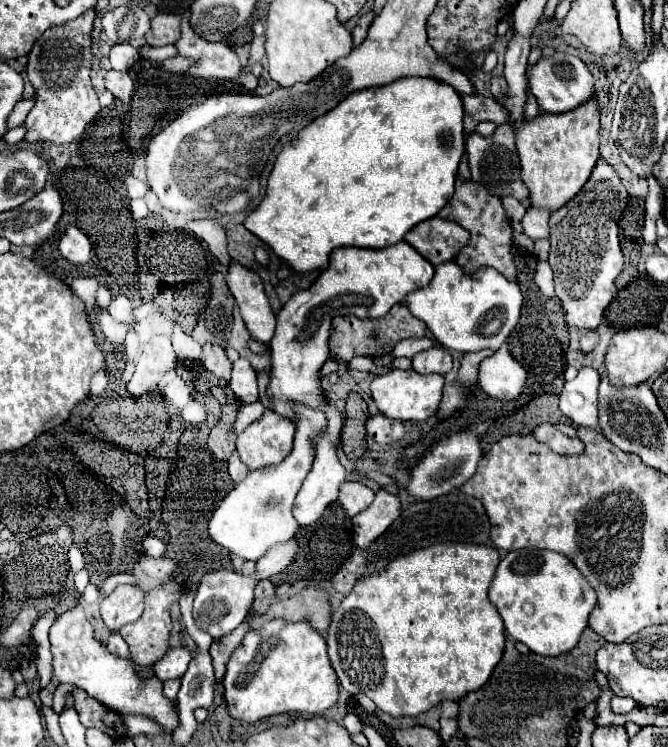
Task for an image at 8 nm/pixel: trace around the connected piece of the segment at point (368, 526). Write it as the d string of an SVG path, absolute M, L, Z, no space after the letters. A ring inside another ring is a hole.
M378 488L374 502L360 514L352 518L354 526L354 544L358 548L368 548L372 540L376 540L402 512L400 500L396 494Z

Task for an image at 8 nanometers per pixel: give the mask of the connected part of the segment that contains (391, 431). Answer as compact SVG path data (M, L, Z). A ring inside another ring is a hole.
M382 414L370 416L366 422L366 430L378 444L392 444L392 442L400 440L406 432L406 428L400 420L394 420L394 418L388 418Z

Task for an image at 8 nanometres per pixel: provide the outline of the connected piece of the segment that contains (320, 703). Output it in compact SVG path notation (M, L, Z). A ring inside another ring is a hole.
M270 620L250 630L232 652L222 686L230 716L242 722L256 722L290 710L322 714L338 702L340 692L340 682L326 652L326 640L306 620Z

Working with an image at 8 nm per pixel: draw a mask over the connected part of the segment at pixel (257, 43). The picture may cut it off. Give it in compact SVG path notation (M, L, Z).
M256 36L252 40L252 48L250 48L250 58L248 58L248 64L244 66L244 72L250 72L250 66L260 62L264 56L264 36Z

